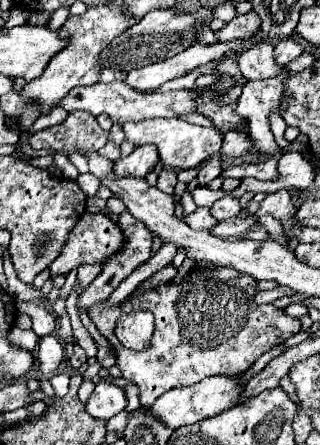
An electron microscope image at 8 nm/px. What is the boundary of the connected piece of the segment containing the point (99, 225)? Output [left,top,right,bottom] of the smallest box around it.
[50,213,124,277]

